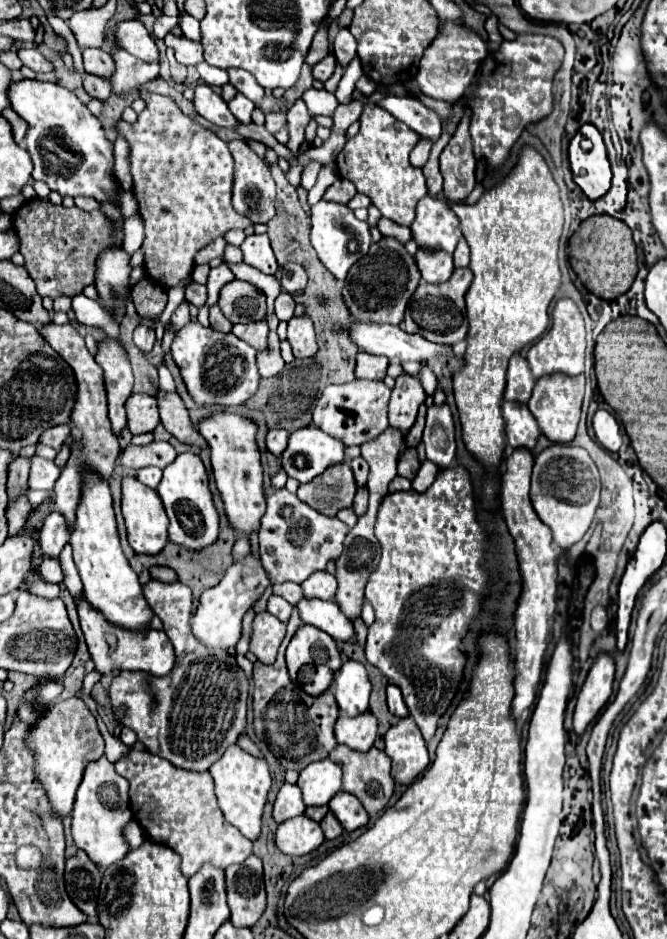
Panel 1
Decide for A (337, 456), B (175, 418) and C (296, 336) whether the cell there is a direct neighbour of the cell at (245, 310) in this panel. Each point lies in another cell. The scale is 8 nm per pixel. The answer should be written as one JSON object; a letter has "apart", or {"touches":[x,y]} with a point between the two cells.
{"A":"apart","B":"apart","C":"apart"}

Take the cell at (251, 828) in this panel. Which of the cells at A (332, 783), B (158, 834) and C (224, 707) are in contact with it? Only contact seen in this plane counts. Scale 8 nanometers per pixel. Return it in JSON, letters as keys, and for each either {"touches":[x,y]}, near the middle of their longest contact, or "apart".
{"A":"apart","B":{"touches":[223,812]},"C":{"touches":[220,755]}}

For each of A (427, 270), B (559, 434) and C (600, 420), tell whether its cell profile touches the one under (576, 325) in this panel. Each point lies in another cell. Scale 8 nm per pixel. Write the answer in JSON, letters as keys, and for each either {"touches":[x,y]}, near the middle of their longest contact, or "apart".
{"A":"apart","B":{"touches":[559,372]},"C":"apart"}

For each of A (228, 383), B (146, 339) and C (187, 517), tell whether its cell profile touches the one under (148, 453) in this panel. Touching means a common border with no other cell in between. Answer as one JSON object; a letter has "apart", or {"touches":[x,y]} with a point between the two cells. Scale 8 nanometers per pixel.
{"A":"apart","B":"apart","C":{"touches":[170,461]}}

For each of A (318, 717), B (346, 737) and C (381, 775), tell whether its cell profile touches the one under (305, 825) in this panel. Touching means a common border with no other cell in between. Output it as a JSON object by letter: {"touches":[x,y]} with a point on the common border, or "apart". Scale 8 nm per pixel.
{"A":"apart","B":"apart","C":"apart"}

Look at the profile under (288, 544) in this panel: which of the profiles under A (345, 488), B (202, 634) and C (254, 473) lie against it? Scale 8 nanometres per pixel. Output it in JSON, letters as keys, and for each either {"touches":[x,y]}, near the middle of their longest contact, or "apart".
{"A":{"touches":[313,507]},"B":{"touches":[265,571]},"C":{"touches":[264,513]}}

